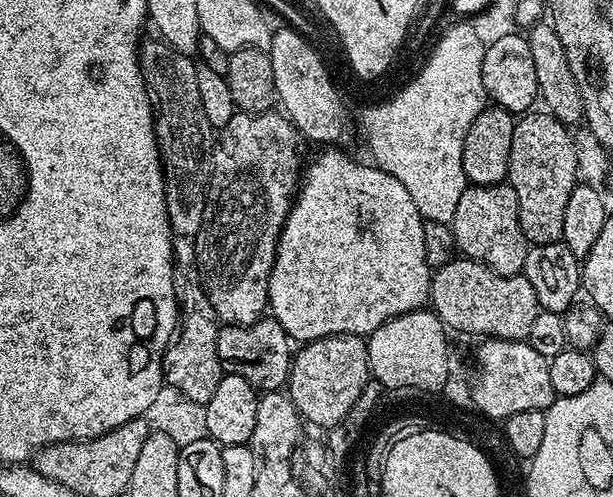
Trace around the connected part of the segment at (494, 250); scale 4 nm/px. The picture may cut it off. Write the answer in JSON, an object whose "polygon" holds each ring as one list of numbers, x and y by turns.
{"polygon":[[506,181,468,185,449,225,460,255,485,264,498,274,523,273,529,243,521,232,517,192,513,192,513,188]]}

